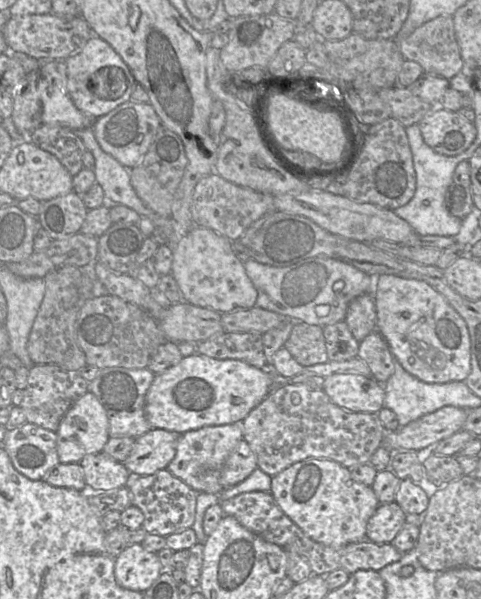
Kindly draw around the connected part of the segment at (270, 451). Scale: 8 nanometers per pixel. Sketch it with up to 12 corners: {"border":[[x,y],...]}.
{"border":[[285,384],[242,421],[257,466],[369,462],[378,413]]}

